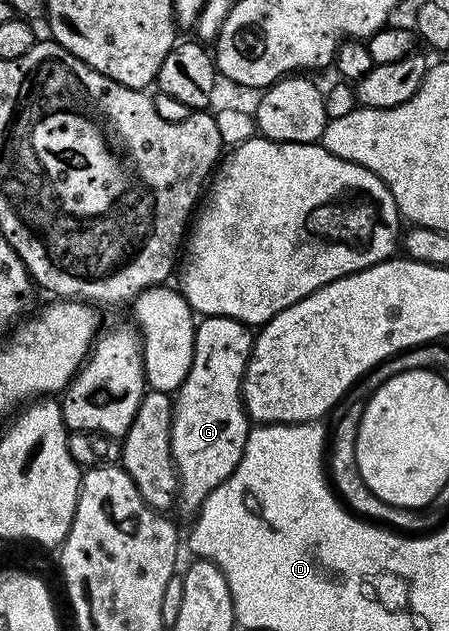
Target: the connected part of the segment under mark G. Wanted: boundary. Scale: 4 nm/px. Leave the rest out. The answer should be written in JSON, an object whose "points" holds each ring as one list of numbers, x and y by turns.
{"points":[[209,315,201,318,196,324,194,349,190,373,186,373,186,381,174,393,172,401,172,428,170,429,170,449,172,460,176,466,176,476,180,478,178,503,189,513,199,511,201,505,234,473,238,461,242,461,242,453,246,449,250,420,244,409,244,370,248,368,248,360,252,358,253,332,245,324,230,317]]}

